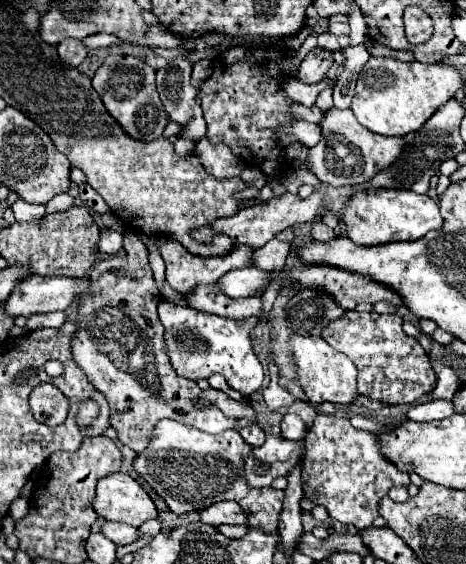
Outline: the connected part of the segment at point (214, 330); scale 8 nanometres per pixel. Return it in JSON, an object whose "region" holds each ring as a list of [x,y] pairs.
{"region":[[[160,301],[158,315],[166,329],[164,341],[170,363],[174,371],[180,373],[180,377],[198,381],[198,379],[208,379],[214,373],[220,373],[226,379],[226,383],[244,397],[260,389],[264,373],[250,345],[250,333],[258,325],[256,317],[226,319],[212,313],[202,313],[196,309],[174,305],[170,301]]]}

